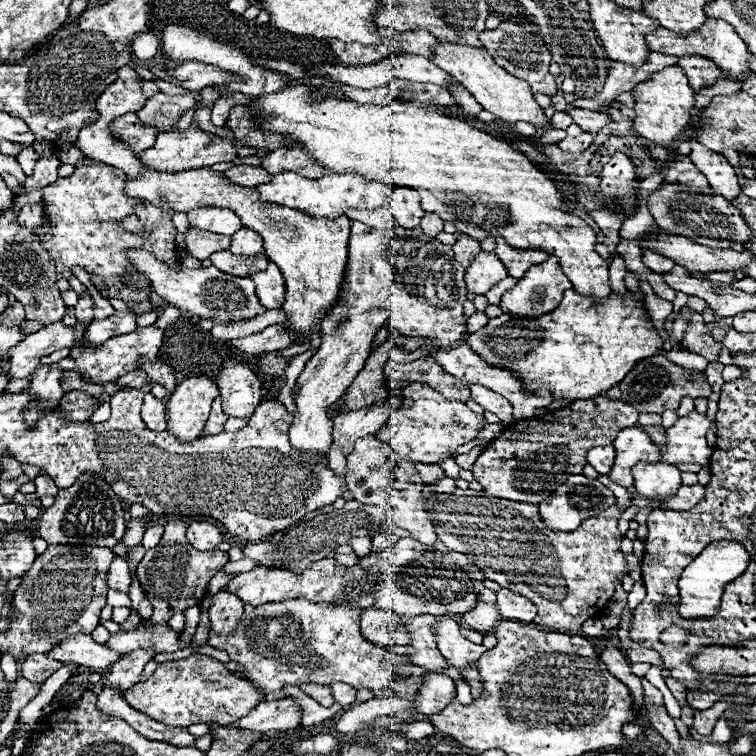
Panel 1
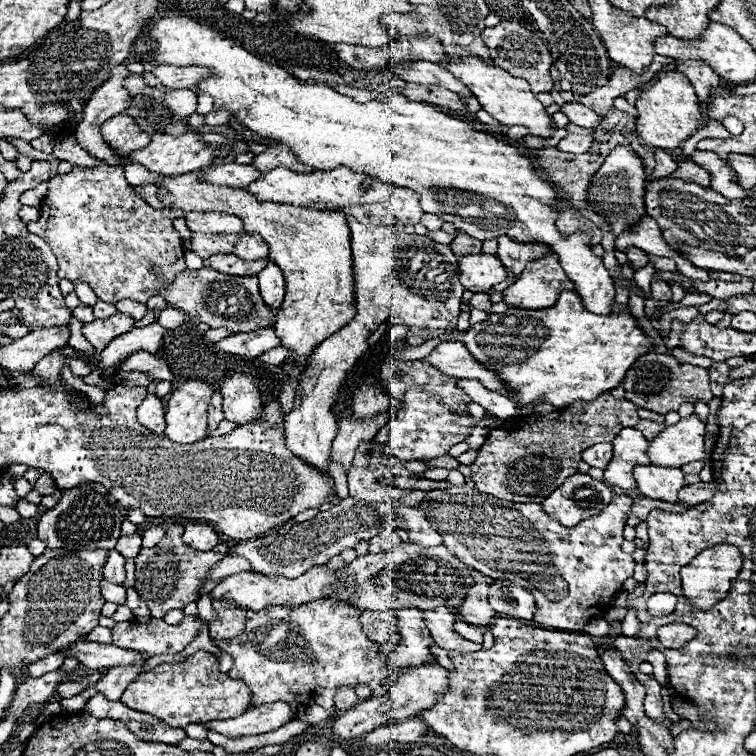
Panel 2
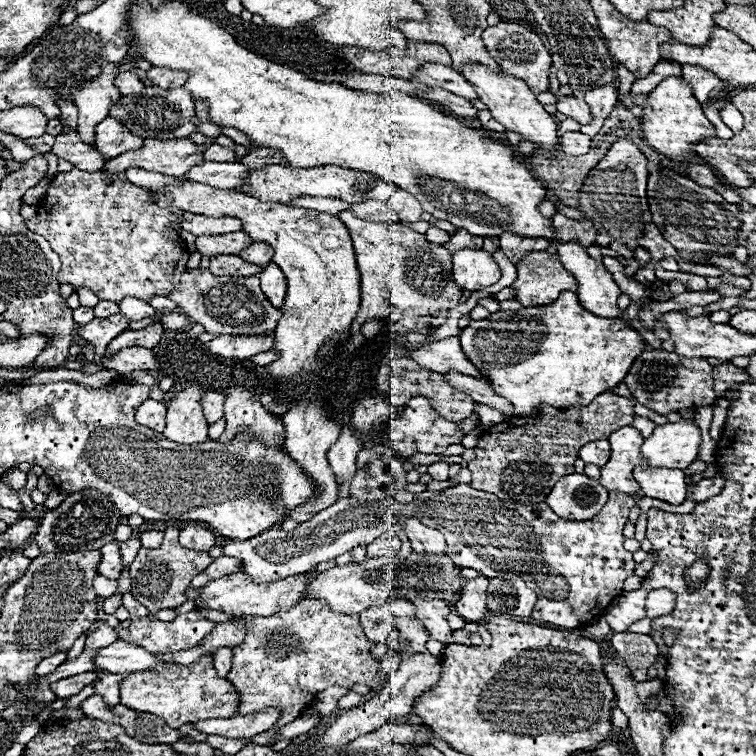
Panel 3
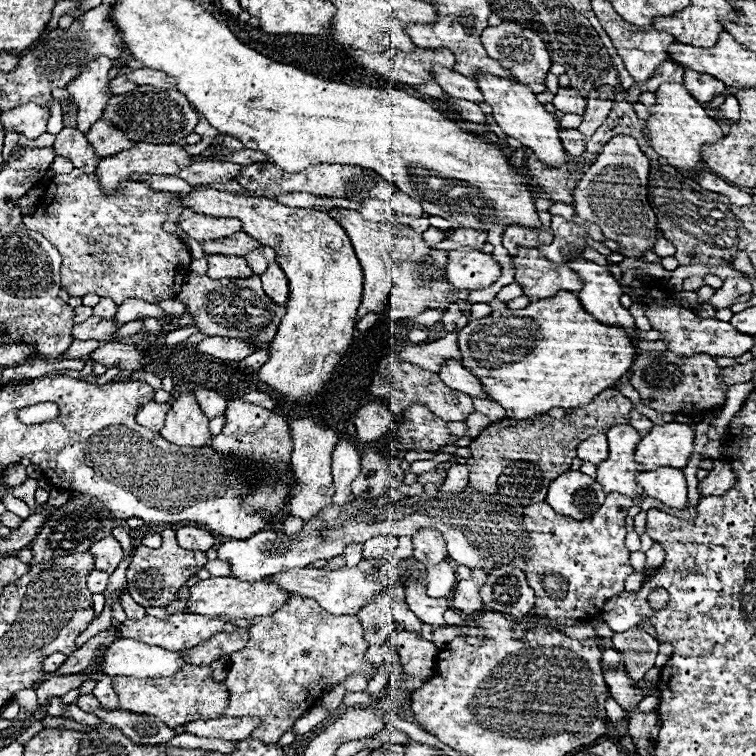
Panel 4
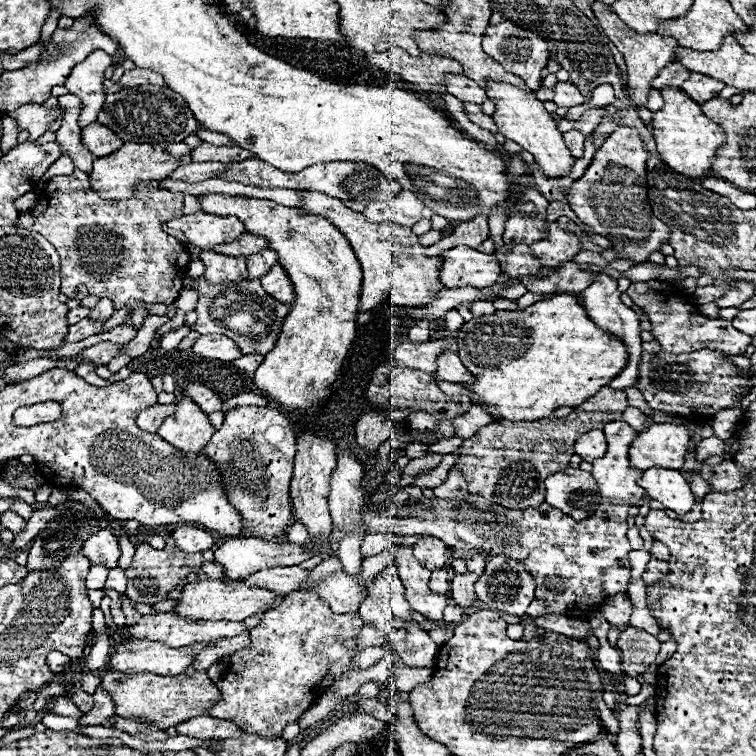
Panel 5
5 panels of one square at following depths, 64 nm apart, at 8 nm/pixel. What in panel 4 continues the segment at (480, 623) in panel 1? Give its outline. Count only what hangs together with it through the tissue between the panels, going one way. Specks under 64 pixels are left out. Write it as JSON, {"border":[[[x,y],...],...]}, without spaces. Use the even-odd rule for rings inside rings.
{"border":[[[472,570],[472,576],[468,580],[460,580],[454,588],[454,600],[452,608],[460,610],[462,614],[476,616],[478,612],[484,610],[482,598],[480,598],[480,588],[486,584],[486,572],[484,570]]]}

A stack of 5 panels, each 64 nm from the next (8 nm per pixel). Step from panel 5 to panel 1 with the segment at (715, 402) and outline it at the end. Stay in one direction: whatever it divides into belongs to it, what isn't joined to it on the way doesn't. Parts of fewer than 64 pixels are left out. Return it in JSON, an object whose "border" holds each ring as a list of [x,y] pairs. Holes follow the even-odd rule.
{"border":[[[656,354],[656,356],[640,360],[628,372],[628,376],[622,382],[618,382],[618,388],[622,392],[622,396],[620,396],[622,402],[634,406],[638,412],[652,412],[652,414],[662,414],[664,410],[678,410],[680,398],[686,396],[686,394],[692,396],[692,398],[710,396],[712,394],[710,384],[706,382],[706,378],[698,378],[696,382],[688,382],[684,378],[684,368],[674,364],[674,362],[670,362],[662,354]]]}

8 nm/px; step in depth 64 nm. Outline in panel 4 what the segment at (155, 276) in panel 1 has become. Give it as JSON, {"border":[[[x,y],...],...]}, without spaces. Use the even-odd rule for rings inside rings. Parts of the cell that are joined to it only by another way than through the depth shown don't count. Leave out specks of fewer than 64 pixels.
{"border":[[[188,274],[176,298],[186,304],[186,310],[194,316],[194,322],[202,334],[256,342],[256,346],[260,346],[262,350],[268,348],[274,340],[280,318],[286,312],[284,306],[274,304],[270,296],[264,294],[260,276],[256,274],[248,280],[212,280],[206,274]]]}

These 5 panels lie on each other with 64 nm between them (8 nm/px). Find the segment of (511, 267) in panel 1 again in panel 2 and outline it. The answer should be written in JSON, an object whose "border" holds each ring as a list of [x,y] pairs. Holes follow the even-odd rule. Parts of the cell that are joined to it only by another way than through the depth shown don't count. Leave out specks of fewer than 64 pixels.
{"border":[[[506,236],[498,238],[498,258],[502,260],[502,264],[514,272],[516,276],[522,274],[522,268],[536,258],[542,258],[550,252],[550,248],[546,248],[544,244],[518,244]]]}

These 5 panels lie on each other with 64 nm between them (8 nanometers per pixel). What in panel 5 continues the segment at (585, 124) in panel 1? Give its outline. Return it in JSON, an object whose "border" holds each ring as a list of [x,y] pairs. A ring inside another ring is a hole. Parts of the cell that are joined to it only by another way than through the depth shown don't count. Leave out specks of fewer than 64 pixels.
{"border":[[[556,84],[554,88],[554,104],[562,106],[562,108],[572,108],[572,106],[580,106],[584,104],[586,98],[580,94],[580,90],[574,84]]]}

